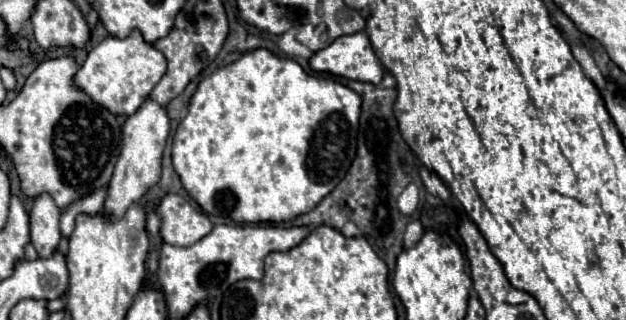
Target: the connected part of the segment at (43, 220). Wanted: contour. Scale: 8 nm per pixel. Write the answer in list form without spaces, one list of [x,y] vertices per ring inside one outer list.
[[[41,195],[33,201],[31,209],[31,243],[37,249],[41,259],[53,257],[59,247],[61,231],[59,231],[59,215],[61,211],[53,203],[49,195]]]

